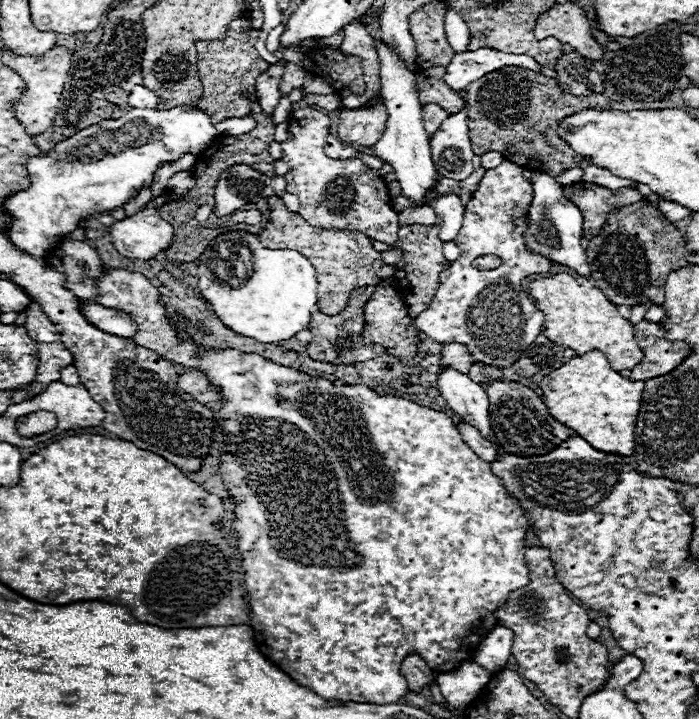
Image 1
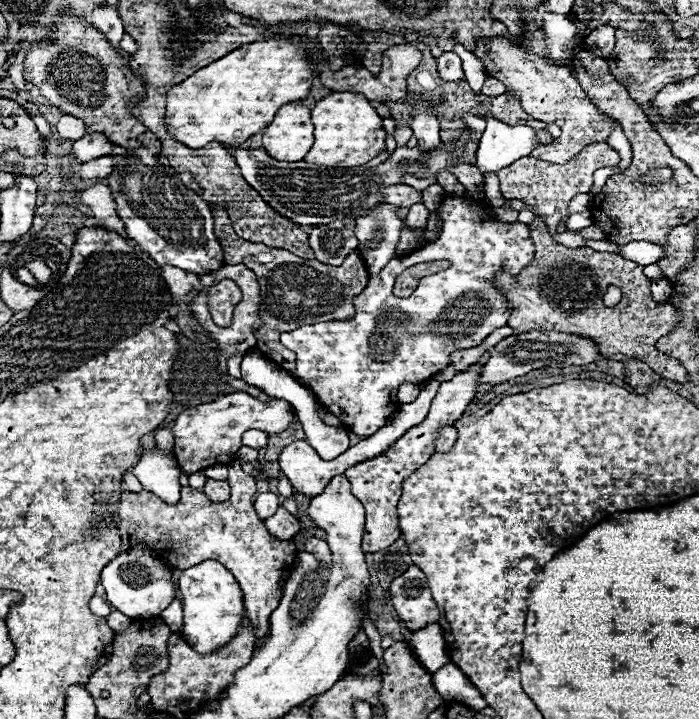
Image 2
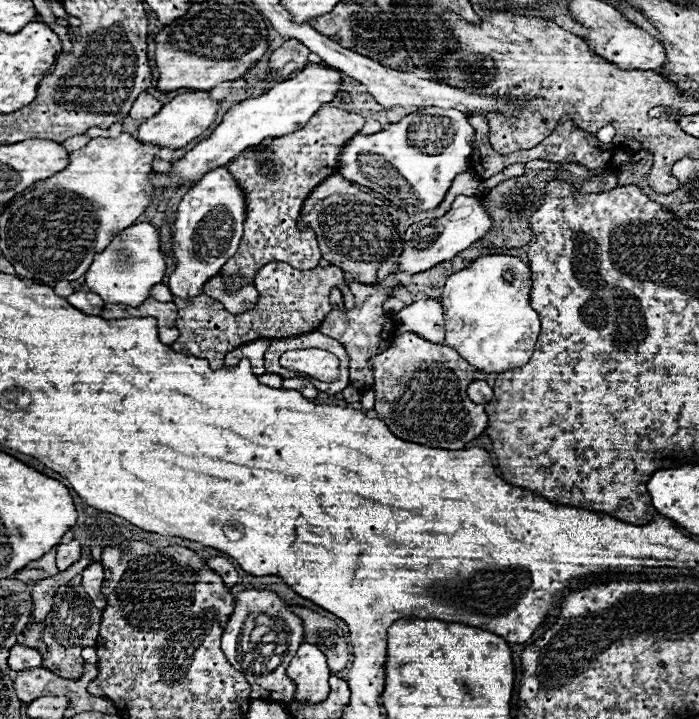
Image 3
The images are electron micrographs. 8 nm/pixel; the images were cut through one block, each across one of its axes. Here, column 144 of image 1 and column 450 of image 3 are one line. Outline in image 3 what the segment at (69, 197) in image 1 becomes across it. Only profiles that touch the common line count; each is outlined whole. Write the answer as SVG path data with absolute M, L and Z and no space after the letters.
M422 108L404 116L400 122L390 124L386 130L380 130L376 134L370 134L370 136L354 134L340 152L338 174L344 176L348 182L358 182L362 186L380 192L384 198L392 200L396 206L400 206L408 214L434 210L444 200L454 178L468 170L472 140L474 140L474 128L470 126L468 116L464 112L458 112L454 108L450 110Z

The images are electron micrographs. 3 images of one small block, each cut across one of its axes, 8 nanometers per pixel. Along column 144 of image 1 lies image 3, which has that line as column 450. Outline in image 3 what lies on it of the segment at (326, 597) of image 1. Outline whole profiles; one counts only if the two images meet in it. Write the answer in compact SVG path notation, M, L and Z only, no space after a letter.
M482 256L474 260L468 268L458 270L452 274L446 282L444 294L442 294L442 306L444 306L444 326L446 326L446 346L452 346L458 350L458 354L476 370L486 374L500 374L504 370L512 370L518 366L524 366L532 352L534 344L540 332L540 320L538 314L530 308L530 268L522 260L514 256Z

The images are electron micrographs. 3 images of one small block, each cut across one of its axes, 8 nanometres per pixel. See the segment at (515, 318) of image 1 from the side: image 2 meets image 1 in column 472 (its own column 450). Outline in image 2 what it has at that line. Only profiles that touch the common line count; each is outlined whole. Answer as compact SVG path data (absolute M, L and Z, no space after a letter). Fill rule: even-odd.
M446 194L438 206L438 214L442 218L440 236L434 242L418 248L414 254L392 258L378 274L374 274L364 292L354 298L356 316L352 320L308 324L280 336L280 342L298 356L294 370L296 380L300 384L306 384L314 392L318 402L322 402L330 414L338 416L358 436L372 436L376 430L380 430L380 426L388 424L390 414L398 408L396 392L402 382L426 382L430 376L438 374L450 364L452 352L480 346L488 334L492 334L500 326L506 326L512 306L506 302L506 296L500 292L500 288L492 286L492 280L498 272L518 276L520 270L534 260L536 246L530 238L528 226L522 222L498 220L494 216L494 208L488 202L470 206L462 196ZM432 260L450 260L452 266L448 270L422 278L410 298L398 298L392 294L394 278L400 272L414 264Z

